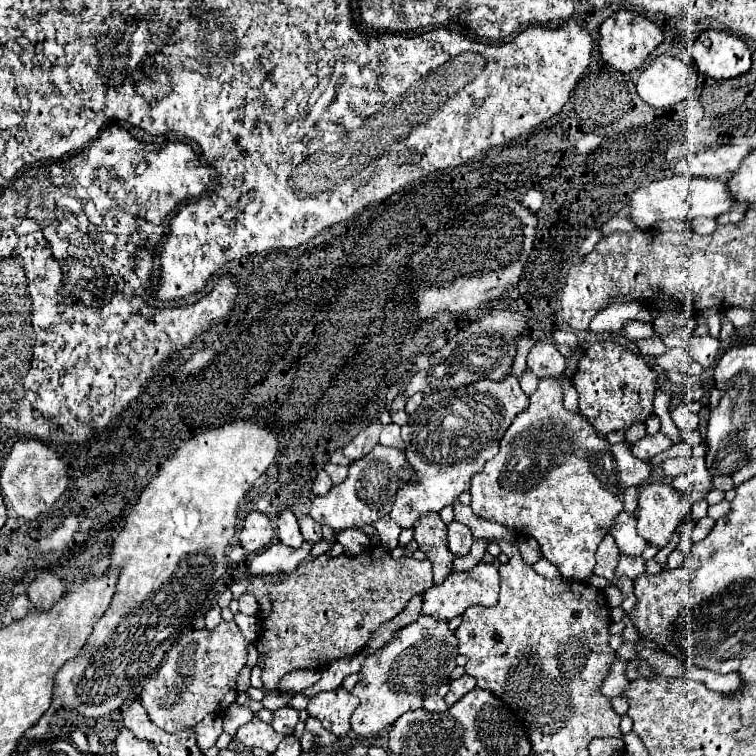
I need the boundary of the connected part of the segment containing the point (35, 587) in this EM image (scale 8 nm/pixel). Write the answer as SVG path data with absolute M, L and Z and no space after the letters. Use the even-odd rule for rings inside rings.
M41 573L27 589L29 601L37 611L49 611L61 597L65 589L59 577L53 573Z

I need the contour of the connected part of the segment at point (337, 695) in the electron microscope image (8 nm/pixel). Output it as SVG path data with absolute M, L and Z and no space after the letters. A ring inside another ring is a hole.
M337 687L333 691L317 693L309 701L307 713L311 717L317 717L331 733L335 733L337 737L343 737L351 729L349 719L357 709L357 705L359 705L359 699L355 695L351 695L345 687Z

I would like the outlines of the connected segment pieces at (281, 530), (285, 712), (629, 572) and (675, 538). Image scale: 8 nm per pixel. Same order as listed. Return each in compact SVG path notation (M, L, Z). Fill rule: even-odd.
M291 511L281 513L281 517L277 519L277 533L279 541L291 549L299 549L303 545L303 535L299 531L297 517Z
M283 707L283 709L277 709L275 711L275 717L273 717L273 729L281 735L291 735L295 731L295 725L299 723L299 711L293 709L293 707Z
M621 555L621 557L619 557L619 565L615 567L615 579L617 579L617 575L621 575L621 573L625 573L625 575L631 577L631 579L637 579L643 571L645 571L645 561L643 561L641 555L639 555L639 557Z
M676 531L672 537L671 537L671 541L665 545L665 547L663 547L654 557L654 559L662 564L662 565L666 565L667 564L667 557L668 555L674 550L676 549L676 546L679 542L679 533Z

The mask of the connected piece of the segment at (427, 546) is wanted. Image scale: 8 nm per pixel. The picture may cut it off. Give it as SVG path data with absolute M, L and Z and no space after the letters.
M433 513L425 515L425 519L419 519L413 531L419 549L433 563L433 585L441 585L453 571L455 561L455 555L447 547L447 525L441 521L439 513Z

